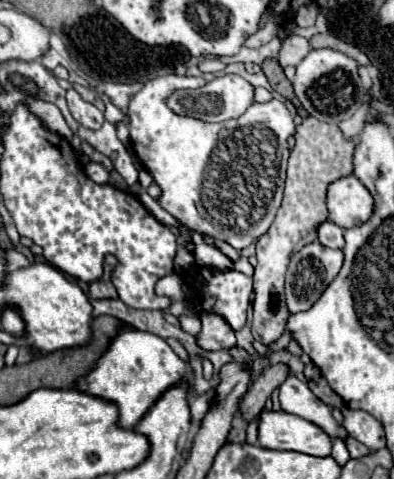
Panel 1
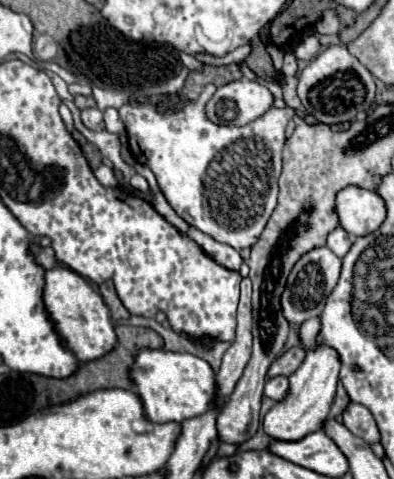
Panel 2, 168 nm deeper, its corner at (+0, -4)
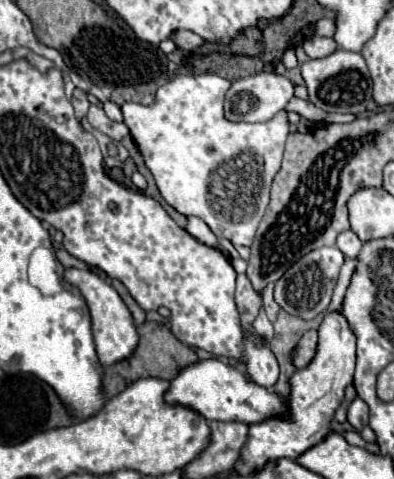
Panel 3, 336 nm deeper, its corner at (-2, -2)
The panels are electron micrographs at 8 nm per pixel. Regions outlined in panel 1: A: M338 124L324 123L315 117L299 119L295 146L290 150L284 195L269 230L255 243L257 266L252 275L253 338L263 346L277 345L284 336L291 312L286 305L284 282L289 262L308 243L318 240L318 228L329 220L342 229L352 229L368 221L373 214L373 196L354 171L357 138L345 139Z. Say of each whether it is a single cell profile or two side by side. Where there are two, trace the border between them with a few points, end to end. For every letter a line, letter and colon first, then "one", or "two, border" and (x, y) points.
A: two, border (352, 174), (337, 178), (327, 188), (325, 204), (328, 219)

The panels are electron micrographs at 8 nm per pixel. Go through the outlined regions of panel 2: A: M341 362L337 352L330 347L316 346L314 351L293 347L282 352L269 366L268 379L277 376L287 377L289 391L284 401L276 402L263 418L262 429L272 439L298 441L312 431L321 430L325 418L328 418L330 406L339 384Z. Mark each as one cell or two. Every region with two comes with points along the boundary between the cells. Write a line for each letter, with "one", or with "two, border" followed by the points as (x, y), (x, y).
A: two, border (306, 350), (300, 364), (287, 377)

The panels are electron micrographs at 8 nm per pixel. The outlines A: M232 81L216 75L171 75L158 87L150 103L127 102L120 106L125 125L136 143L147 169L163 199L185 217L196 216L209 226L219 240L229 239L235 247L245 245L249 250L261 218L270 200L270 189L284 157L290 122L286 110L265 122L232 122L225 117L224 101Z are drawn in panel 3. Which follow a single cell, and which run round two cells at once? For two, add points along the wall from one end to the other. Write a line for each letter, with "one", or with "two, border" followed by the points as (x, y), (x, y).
A: one

